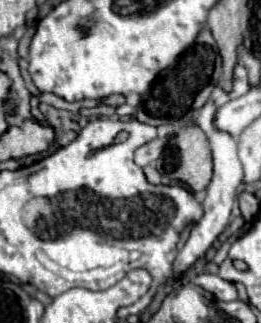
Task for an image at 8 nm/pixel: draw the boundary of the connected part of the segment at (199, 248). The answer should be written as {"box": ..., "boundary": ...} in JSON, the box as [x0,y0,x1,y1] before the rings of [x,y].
{"box":[173,102,243,276],"boundary":[[[207,102],[195,116],[195,124],[207,134],[209,138],[209,146],[211,146],[211,152],[213,152],[213,180],[211,184],[207,186],[207,196],[203,200],[203,216],[201,220],[197,220],[191,228],[191,234],[189,234],[189,240],[185,242],[185,246],[177,252],[177,258],[173,262],[173,274],[175,276],[181,276],[183,272],[187,272],[199,258],[205,256],[205,252],[211,248],[211,244],[219,238],[219,234],[225,230],[225,226],[229,224],[229,218],[231,218],[231,208],[233,208],[233,202],[235,202],[235,190],[237,186],[243,182],[243,166],[241,166],[241,160],[237,156],[237,144],[231,136],[227,136],[225,132],[215,132],[215,126],[213,126],[213,116],[215,116],[215,104],[213,102]]]}

